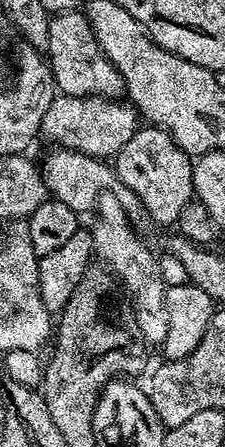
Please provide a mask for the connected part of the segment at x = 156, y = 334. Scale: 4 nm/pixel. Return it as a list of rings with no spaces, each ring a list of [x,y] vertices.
[[[107,191],[98,196],[96,214],[98,222],[92,225],[94,251],[99,261],[118,278],[129,302],[134,307],[136,323],[140,323],[140,335],[147,346],[161,346],[168,335],[168,307],[166,306],[167,286],[162,281],[158,257],[138,238],[136,230],[130,226],[130,217],[117,197],[117,192]]]

